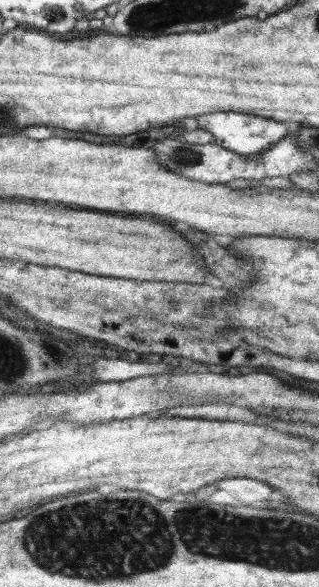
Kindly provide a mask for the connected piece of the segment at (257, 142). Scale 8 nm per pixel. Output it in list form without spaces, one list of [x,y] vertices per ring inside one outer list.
[[[232,110],[197,115],[196,121],[198,128],[214,136],[214,144],[244,157],[262,153],[265,149],[273,146],[273,143],[279,142],[286,134],[290,133],[290,128],[286,122],[274,121],[257,115],[236,113]]]

